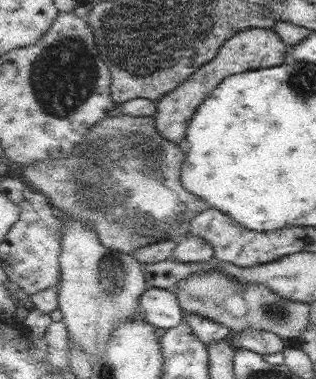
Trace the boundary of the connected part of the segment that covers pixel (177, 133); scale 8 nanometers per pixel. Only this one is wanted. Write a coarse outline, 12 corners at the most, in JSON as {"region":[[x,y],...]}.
{"region":[[276,28],[239,32],[212,62],[158,102],[161,133],[178,145],[229,76],[280,66]]}

